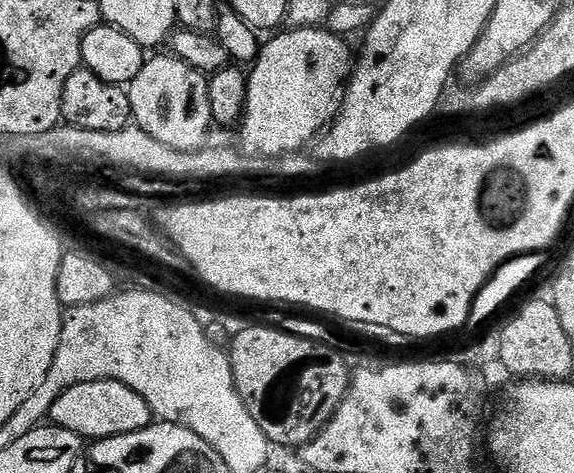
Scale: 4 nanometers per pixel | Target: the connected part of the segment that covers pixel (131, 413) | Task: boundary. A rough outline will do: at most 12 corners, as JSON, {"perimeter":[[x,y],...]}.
{"perimeter":[[112,379],[73,385],[49,419],[85,441],[153,422],[145,397]]}

